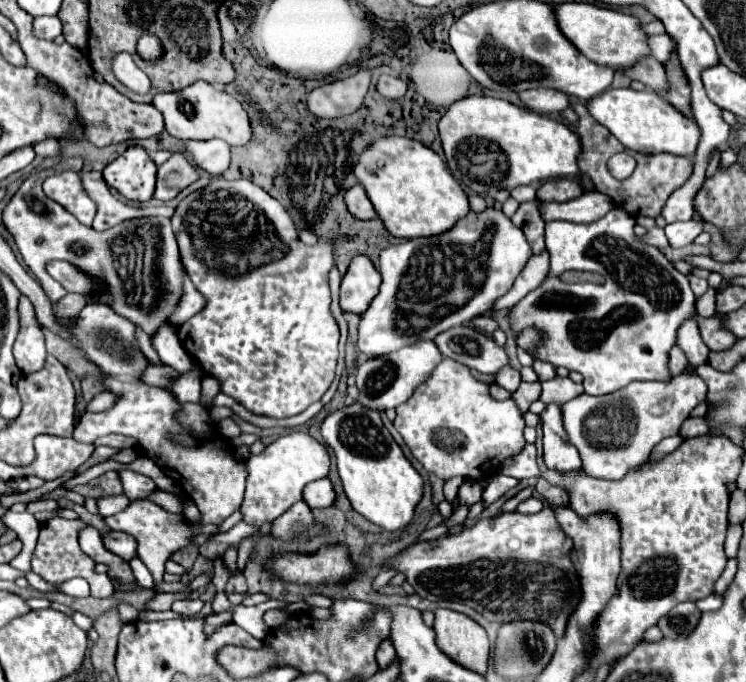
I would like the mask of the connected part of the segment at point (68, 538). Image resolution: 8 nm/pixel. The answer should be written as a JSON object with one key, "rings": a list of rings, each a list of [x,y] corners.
{"rings":[[[53,518],[49,522],[45,522],[41,526],[41,534],[39,534],[39,540],[37,540],[37,548],[33,552],[33,560],[31,560],[31,570],[35,574],[39,574],[45,582],[53,584],[53,586],[61,586],[63,582],[75,578],[75,576],[81,576],[89,582],[91,586],[91,592],[93,592],[93,598],[109,598],[115,588],[111,584],[111,580],[105,576],[105,574],[97,574],[93,568],[95,568],[95,562],[81,552],[79,548],[79,532],[83,528],[87,528],[89,524],[83,522],[83,520],[65,520],[65,518]]]}

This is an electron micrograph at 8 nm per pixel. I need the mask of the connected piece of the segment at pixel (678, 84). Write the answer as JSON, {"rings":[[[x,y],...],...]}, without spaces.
{"rings":[[[677,54],[671,56],[671,60],[665,64],[665,68],[667,68],[669,82],[671,82],[671,90],[665,94],[665,98],[671,104],[675,104],[675,108],[679,108],[679,112],[693,118],[691,108],[689,108],[689,82],[687,82],[687,76],[677,60]]]}

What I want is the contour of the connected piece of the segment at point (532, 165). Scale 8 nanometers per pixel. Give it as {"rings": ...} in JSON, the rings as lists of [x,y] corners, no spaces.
{"rings":[[[467,96],[449,106],[447,114],[439,120],[439,138],[445,150],[447,166],[459,184],[475,194],[483,194],[489,188],[513,190],[519,184],[543,182],[549,178],[573,178],[579,172],[577,156],[581,152],[579,136],[563,122],[557,122],[545,114],[531,112],[523,106],[515,106],[501,98],[491,96]]]}

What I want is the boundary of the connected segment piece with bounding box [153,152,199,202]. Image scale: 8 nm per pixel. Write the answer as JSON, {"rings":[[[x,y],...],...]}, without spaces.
{"rings":[[[177,152],[163,164],[153,198],[163,202],[173,200],[183,188],[187,188],[197,180],[199,180],[199,172],[193,166],[193,162],[185,156],[185,152]]]}

